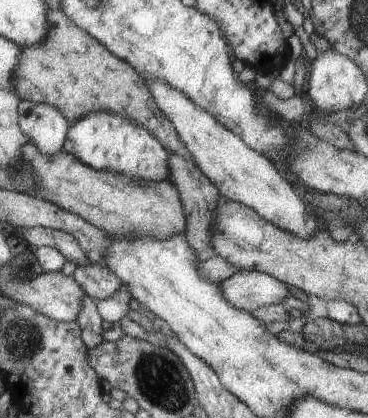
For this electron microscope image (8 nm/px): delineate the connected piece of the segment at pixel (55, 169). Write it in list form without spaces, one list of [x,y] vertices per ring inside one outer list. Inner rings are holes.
[[[32,142],[24,146],[24,154],[37,176],[38,186],[32,195],[80,216],[106,233],[130,238],[150,236],[162,241],[187,233],[188,221],[181,194],[169,179],[146,181],[122,173],[97,170],[64,150],[57,155],[41,152]]]

